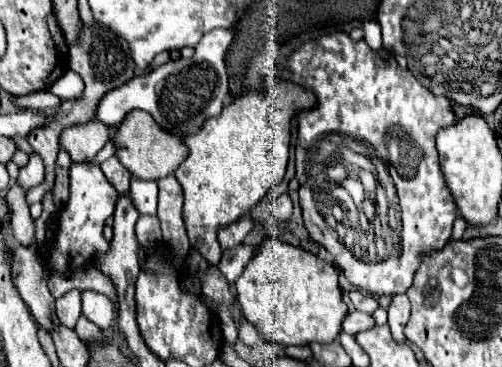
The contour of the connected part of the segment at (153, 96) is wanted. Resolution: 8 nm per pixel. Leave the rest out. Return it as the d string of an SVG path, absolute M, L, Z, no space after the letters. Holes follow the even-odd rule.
M212 30L208 36L208 52L198 46L192 60L178 60L152 70L146 76L136 76L126 84L106 92L98 102L94 120L116 126L122 116L132 110L148 112L160 128L174 136L188 136L202 128L206 118L218 116L224 106L224 96L228 98L228 72L226 72L226 52L234 42L234 30ZM162 84L162 92L160 92Z

